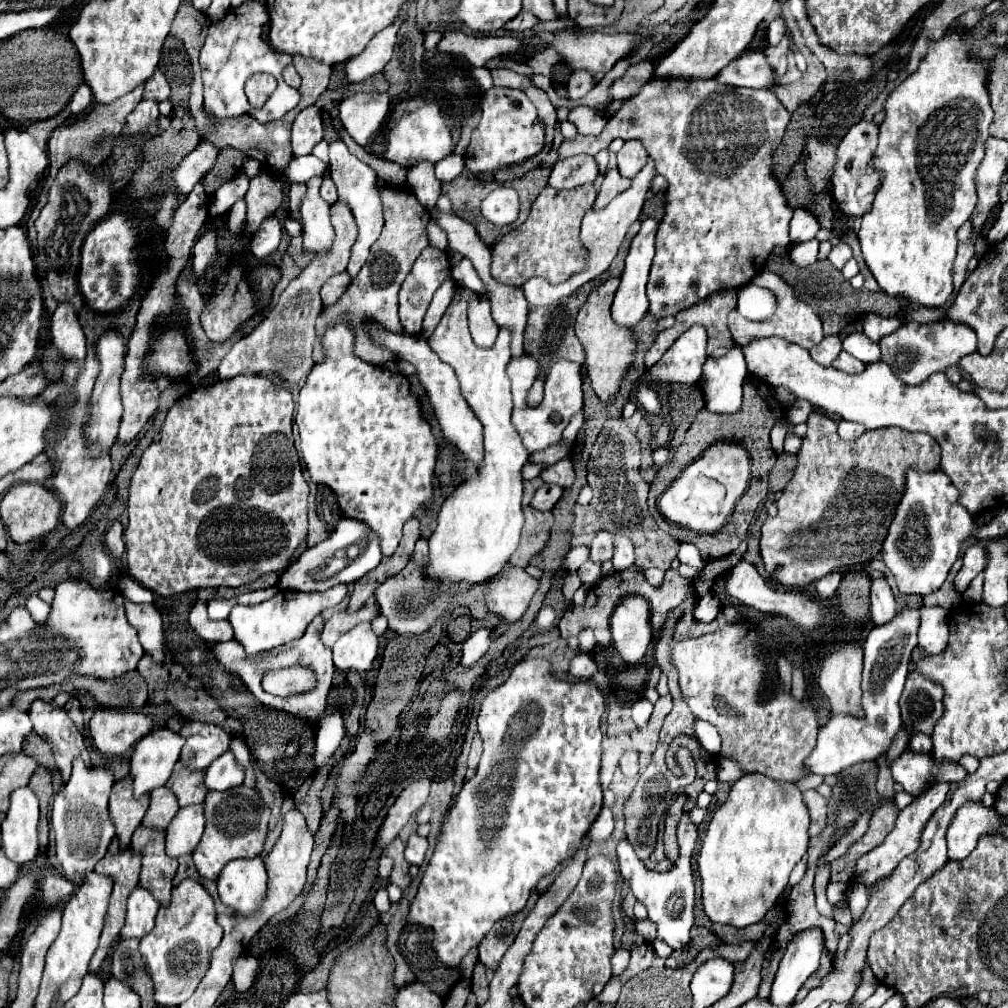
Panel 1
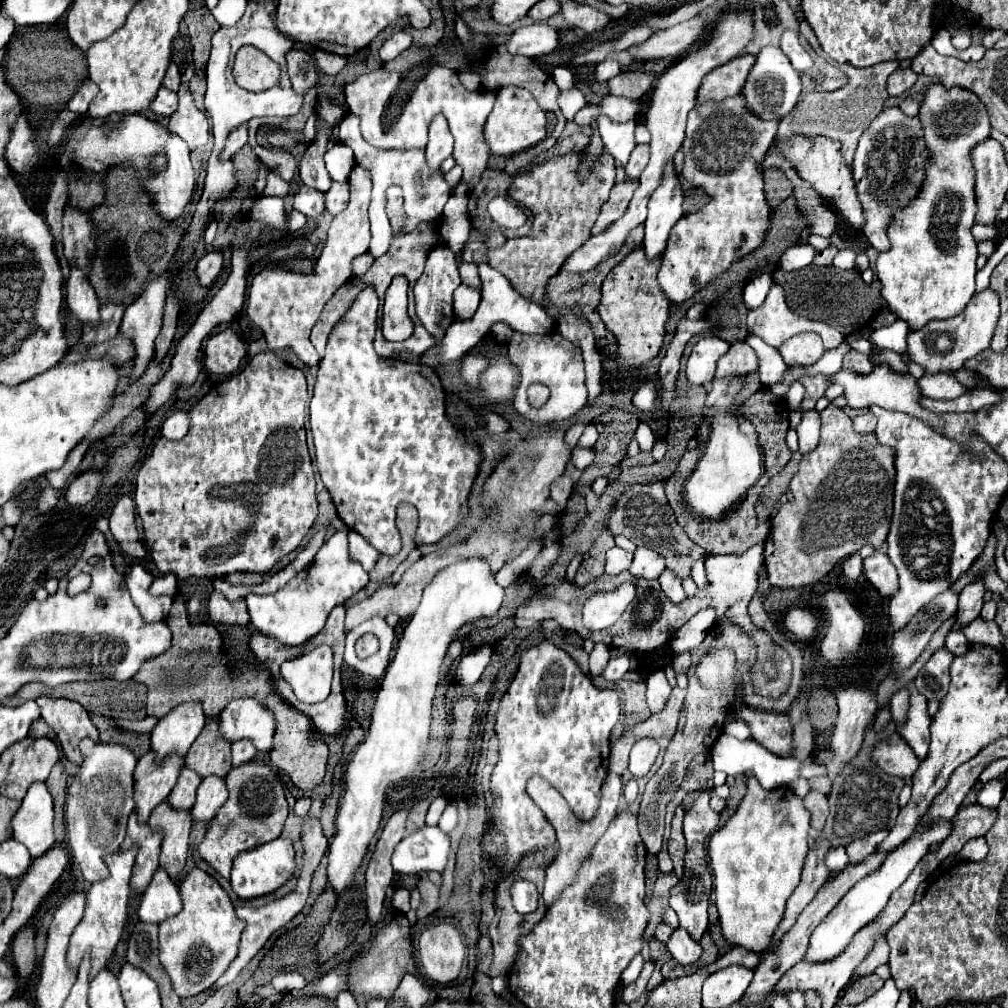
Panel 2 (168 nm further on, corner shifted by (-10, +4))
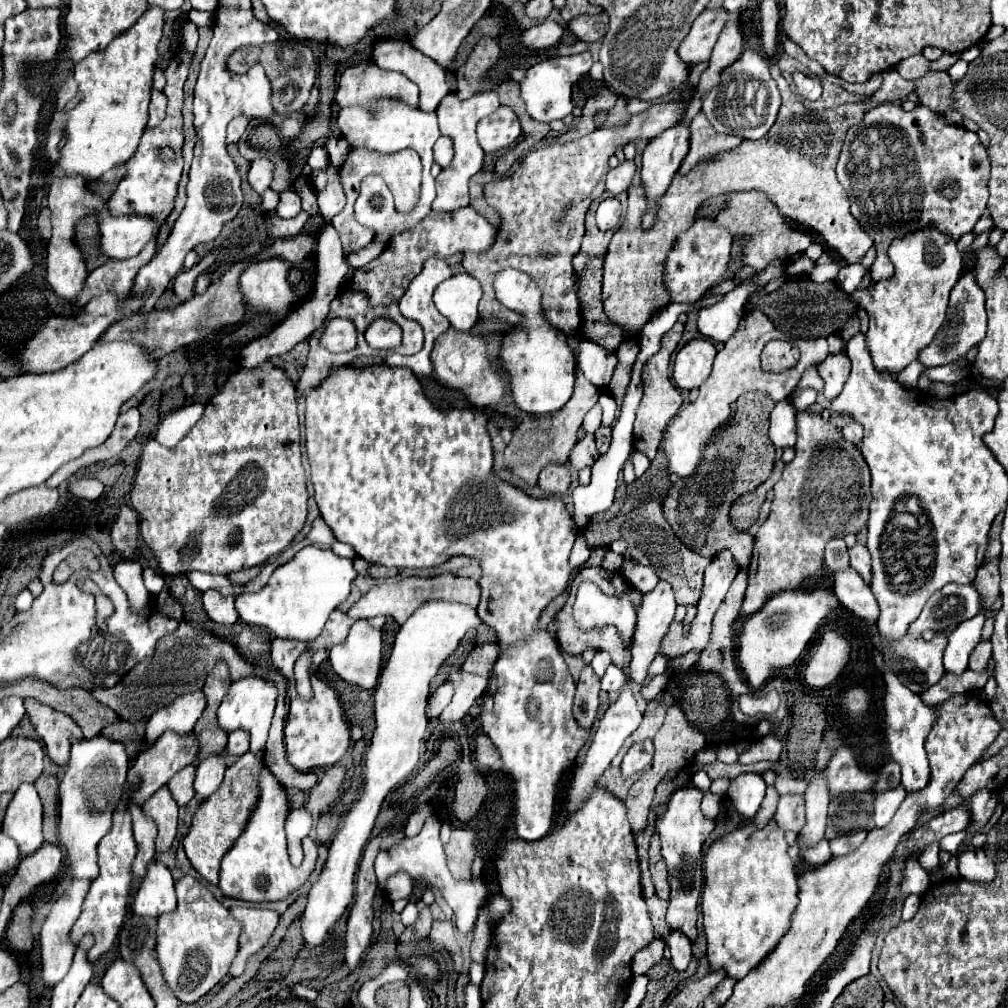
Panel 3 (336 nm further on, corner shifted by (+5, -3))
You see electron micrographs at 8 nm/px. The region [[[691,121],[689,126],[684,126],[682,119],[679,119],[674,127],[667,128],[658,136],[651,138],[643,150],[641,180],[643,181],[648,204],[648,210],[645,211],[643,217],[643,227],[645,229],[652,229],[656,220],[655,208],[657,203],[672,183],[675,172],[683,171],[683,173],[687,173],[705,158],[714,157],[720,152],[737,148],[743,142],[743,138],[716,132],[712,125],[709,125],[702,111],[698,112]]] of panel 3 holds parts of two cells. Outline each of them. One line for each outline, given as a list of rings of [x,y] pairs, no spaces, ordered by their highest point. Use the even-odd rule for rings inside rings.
[[[698,112],[690,122],[690,147],[686,158],[680,165],[679,171],[687,173],[695,168],[705,158],[714,157],[716,154],[737,148],[743,138],[720,134],[709,125],[707,118]]]
[[[679,119],[674,127],[667,128],[667,130],[658,134],[658,136],[654,136],[646,143],[647,145],[643,150],[641,158],[641,180],[643,181],[648,204],[648,210],[645,211],[643,217],[643,227],[645,229],[652,229],[653,223],[656,220],[655,208],[657,203],[672,183],[675,172],[679,171],[680,165],[684,158],[686,158],[690,147],[690,138],[690,127],[684,126],[682,119]]]

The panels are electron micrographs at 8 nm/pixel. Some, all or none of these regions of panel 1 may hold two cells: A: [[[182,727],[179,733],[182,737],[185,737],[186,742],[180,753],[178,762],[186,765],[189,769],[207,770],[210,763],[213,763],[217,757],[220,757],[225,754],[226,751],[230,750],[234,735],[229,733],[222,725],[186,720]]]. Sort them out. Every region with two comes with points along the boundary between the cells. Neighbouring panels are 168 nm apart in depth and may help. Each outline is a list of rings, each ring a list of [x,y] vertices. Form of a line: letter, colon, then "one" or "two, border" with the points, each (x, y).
A: one

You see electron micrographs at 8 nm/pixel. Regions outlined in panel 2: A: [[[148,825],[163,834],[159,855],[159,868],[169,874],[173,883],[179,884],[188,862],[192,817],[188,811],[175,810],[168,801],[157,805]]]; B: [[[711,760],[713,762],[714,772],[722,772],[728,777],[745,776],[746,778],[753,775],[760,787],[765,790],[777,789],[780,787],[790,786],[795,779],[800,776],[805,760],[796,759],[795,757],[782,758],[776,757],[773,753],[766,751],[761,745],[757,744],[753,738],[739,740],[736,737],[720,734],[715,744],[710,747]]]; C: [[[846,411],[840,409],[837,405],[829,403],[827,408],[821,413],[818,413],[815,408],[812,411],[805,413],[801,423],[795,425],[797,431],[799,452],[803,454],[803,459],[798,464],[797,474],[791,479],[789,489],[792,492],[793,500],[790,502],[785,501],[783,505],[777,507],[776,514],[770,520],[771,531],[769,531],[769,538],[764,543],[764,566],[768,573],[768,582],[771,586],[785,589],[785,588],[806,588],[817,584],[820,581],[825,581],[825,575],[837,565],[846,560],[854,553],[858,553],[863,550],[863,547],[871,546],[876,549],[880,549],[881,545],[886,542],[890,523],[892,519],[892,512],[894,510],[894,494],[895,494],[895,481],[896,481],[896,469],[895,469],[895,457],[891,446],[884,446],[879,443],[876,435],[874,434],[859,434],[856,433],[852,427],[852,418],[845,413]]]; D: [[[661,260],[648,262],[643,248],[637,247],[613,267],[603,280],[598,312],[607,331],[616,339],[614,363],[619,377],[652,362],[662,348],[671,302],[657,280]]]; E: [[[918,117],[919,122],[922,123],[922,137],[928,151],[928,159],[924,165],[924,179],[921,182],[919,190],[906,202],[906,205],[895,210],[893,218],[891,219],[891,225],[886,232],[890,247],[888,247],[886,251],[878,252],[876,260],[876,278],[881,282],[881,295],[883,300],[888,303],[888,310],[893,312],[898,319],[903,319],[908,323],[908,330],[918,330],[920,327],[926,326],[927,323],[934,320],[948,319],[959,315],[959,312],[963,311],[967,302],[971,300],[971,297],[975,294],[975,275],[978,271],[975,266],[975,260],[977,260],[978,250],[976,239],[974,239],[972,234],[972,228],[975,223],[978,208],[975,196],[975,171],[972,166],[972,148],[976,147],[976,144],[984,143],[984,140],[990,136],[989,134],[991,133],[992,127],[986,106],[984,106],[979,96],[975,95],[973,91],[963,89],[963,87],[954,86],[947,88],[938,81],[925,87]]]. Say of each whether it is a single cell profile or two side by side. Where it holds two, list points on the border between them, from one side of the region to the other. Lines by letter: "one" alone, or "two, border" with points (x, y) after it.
A: one
B: one
C: two, border (820, 413), (818, 442), (812, 450), (803, 454)
D: one
E: one

